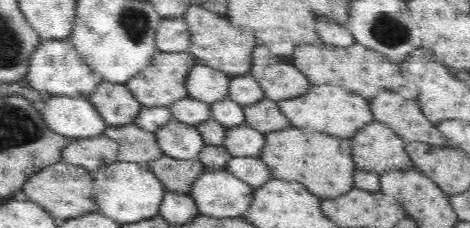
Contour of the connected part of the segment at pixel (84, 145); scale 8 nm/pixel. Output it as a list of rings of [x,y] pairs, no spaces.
[[[105,134],[72,140],[62,152],[65,163],[84,166],[89,171],[118,160],[119,143]]]

